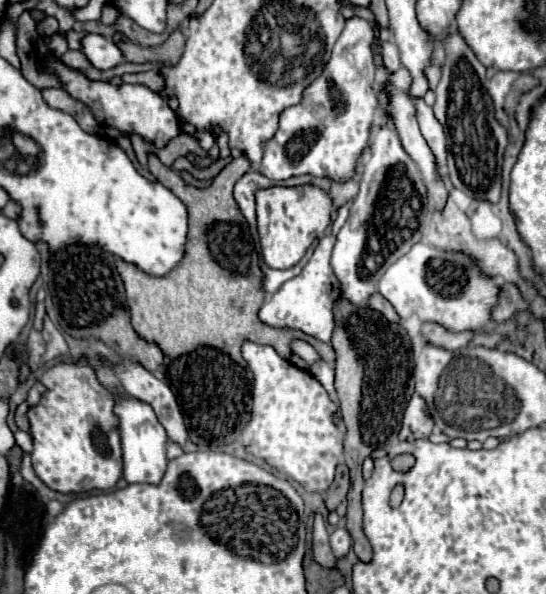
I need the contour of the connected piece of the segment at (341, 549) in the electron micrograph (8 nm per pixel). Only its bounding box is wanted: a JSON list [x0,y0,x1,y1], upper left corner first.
[330,528,352,558]

